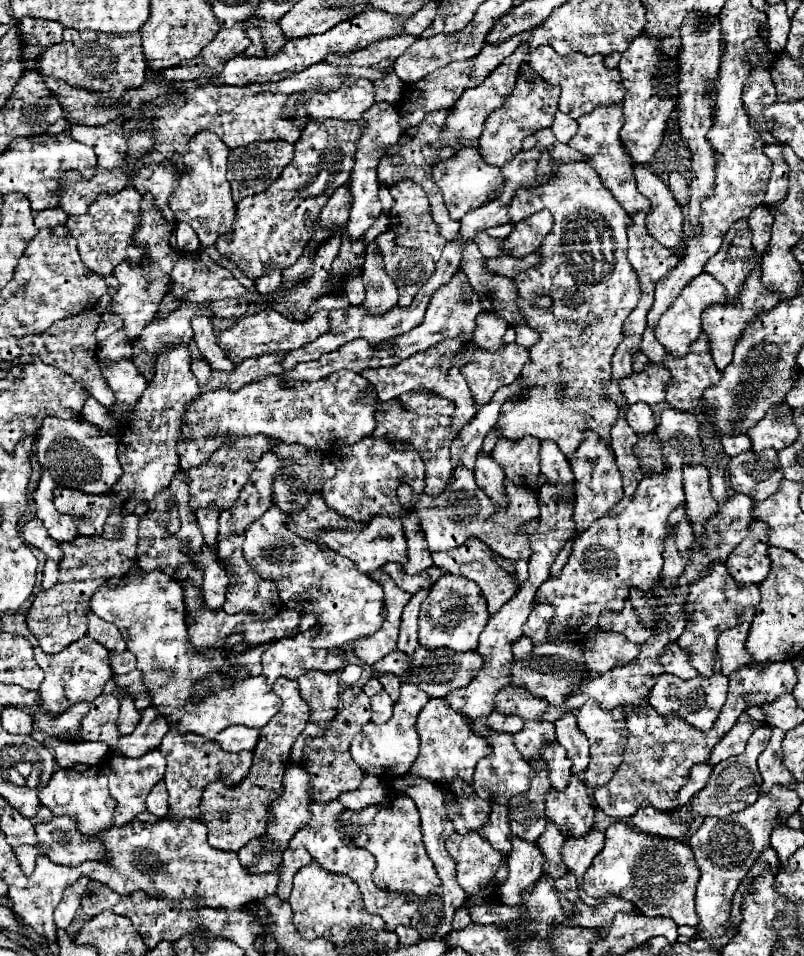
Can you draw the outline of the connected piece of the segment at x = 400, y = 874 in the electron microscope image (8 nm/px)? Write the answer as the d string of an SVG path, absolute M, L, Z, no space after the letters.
M390 796L390 800L382 800L380 804L368 806L360 812L344 810L340 814L342 830L346 830L352 822L360 824L360 834L350 836L352 842L366 848L376 858L374 880L382 888L396 892L414 892L416 896L428 894L432 888L440 886L440 878L436 876L434 864L426 854L420 832L420 816L416 812L416 804L404 796Z

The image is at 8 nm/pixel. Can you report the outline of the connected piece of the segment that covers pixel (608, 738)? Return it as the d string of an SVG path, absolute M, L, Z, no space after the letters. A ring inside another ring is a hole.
M590 699L580 708L576 708L574 714L578 720L578 728L584 730L584 734L588 736L588 742L590 742L590 764L584 770L584 782L588 786L602 784L610 778L610 772L614 772L622 760L622 752L626 746L626 734L628 734L626 726L624 726L624 712L620 706L614 710L602 710L602 708L598 708L595 700ZM600 766L612 766L612 770L606 774L606 778L602 776L602 780L600 780Z

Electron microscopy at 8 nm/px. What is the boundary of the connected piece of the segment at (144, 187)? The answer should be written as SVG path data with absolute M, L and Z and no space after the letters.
M164 160L160 164L152 162L152 164L140 168L136 172L136 176L130 180L130 184L142 196L150 194L154 200L154 206L162 212L164 220L168 220L168 224L176 226L178 224L176 216L172 216L172 212L168 210L168 192L172 192L172 182L174 182L174 176L172 176L172 166L168 160Z

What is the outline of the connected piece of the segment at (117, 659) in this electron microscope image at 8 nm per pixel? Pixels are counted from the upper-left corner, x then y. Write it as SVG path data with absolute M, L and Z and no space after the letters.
M128 650L124 654L110 654L110 666L116 674L128 674L136 668L136 658Z

